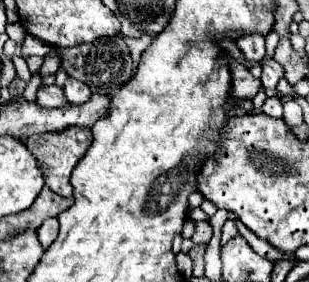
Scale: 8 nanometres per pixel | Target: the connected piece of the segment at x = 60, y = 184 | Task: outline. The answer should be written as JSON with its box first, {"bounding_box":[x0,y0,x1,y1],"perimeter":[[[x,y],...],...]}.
{"bounding_box":[26,128,92,198],"perimeter":[[[68,128],[64,134],[40,134],[26,140],[28,150],[40,162],[46,186],[68,198],[72,196],[70,174],[78,160],[86,154],[92,142],[92,132],[88,128]]]}

